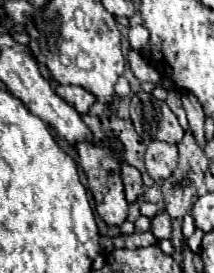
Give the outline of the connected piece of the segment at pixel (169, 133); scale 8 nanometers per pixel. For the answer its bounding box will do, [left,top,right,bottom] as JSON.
[138,92,184,144]

